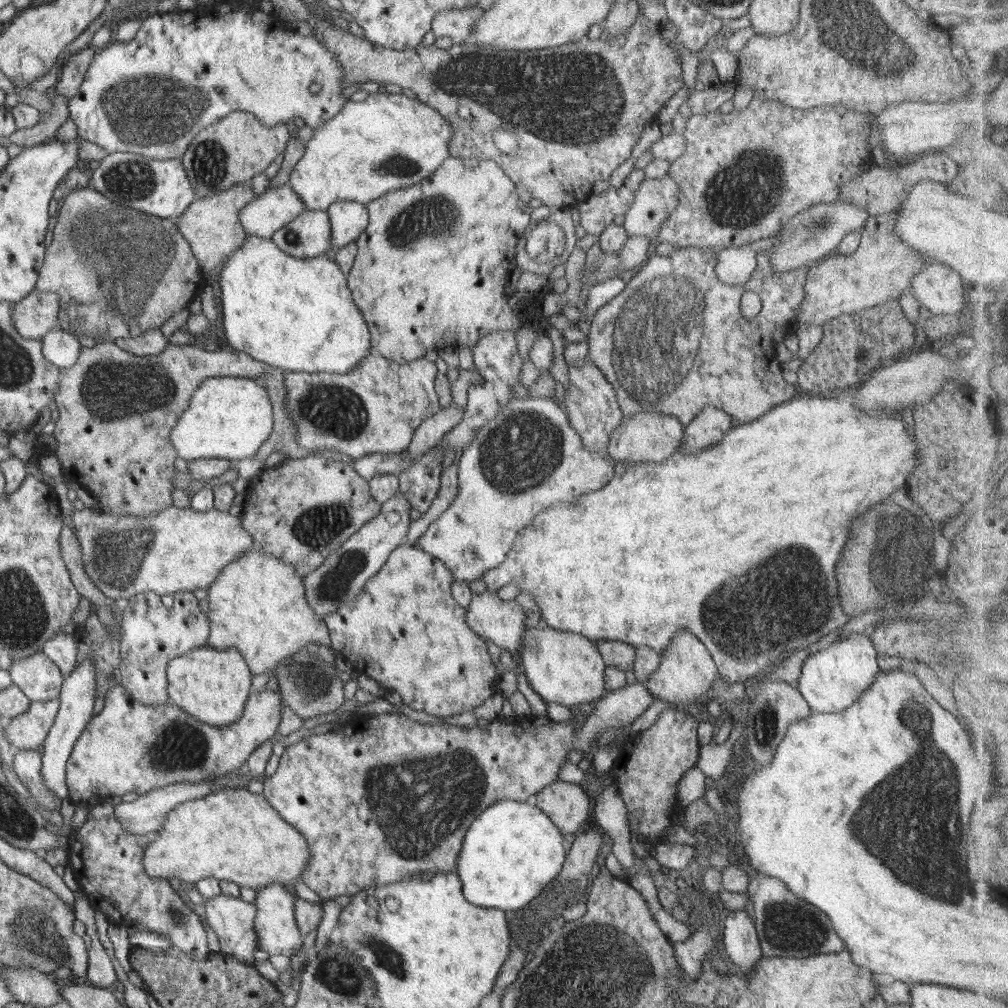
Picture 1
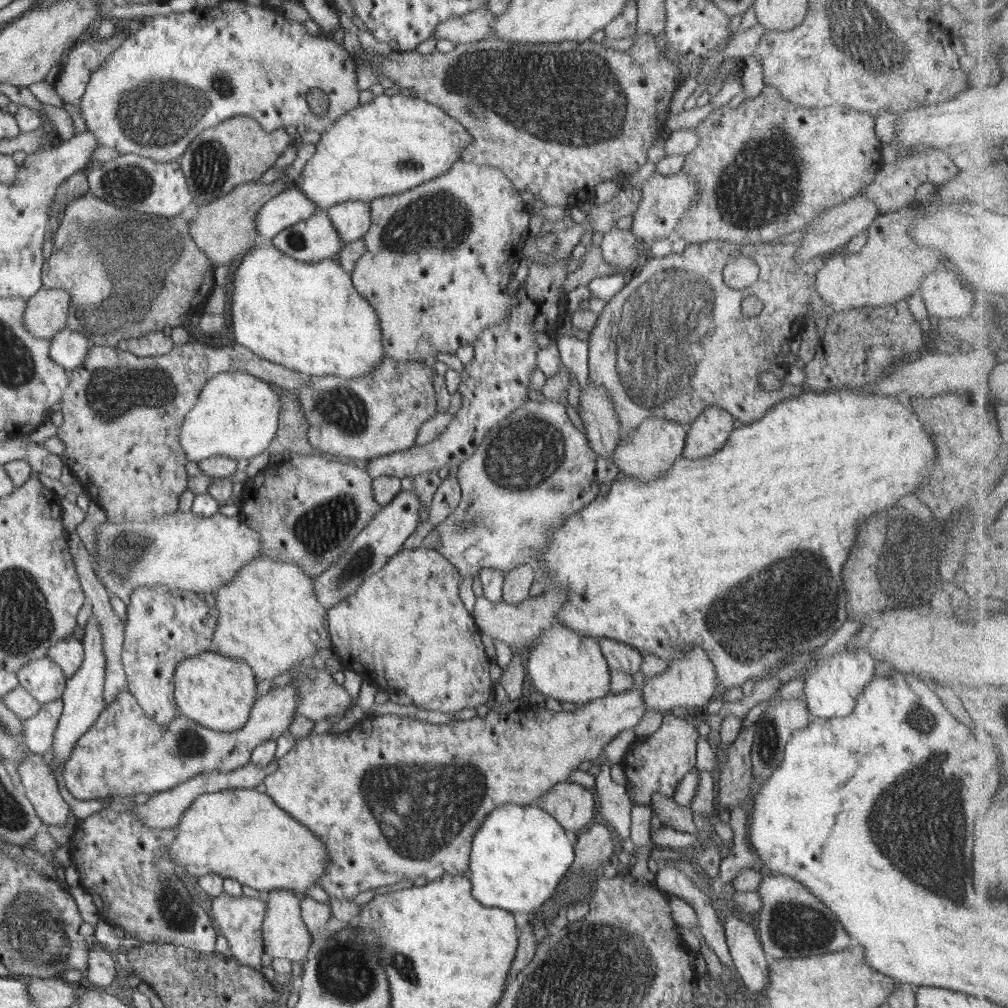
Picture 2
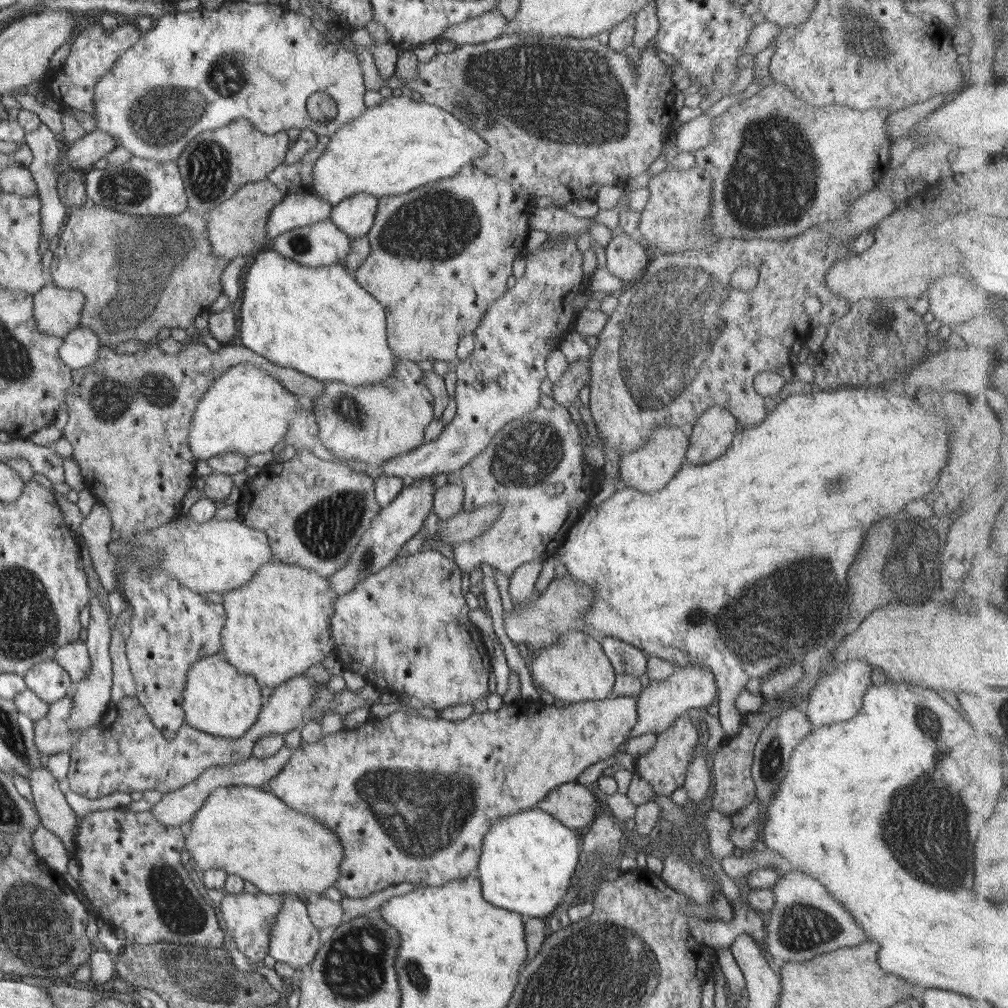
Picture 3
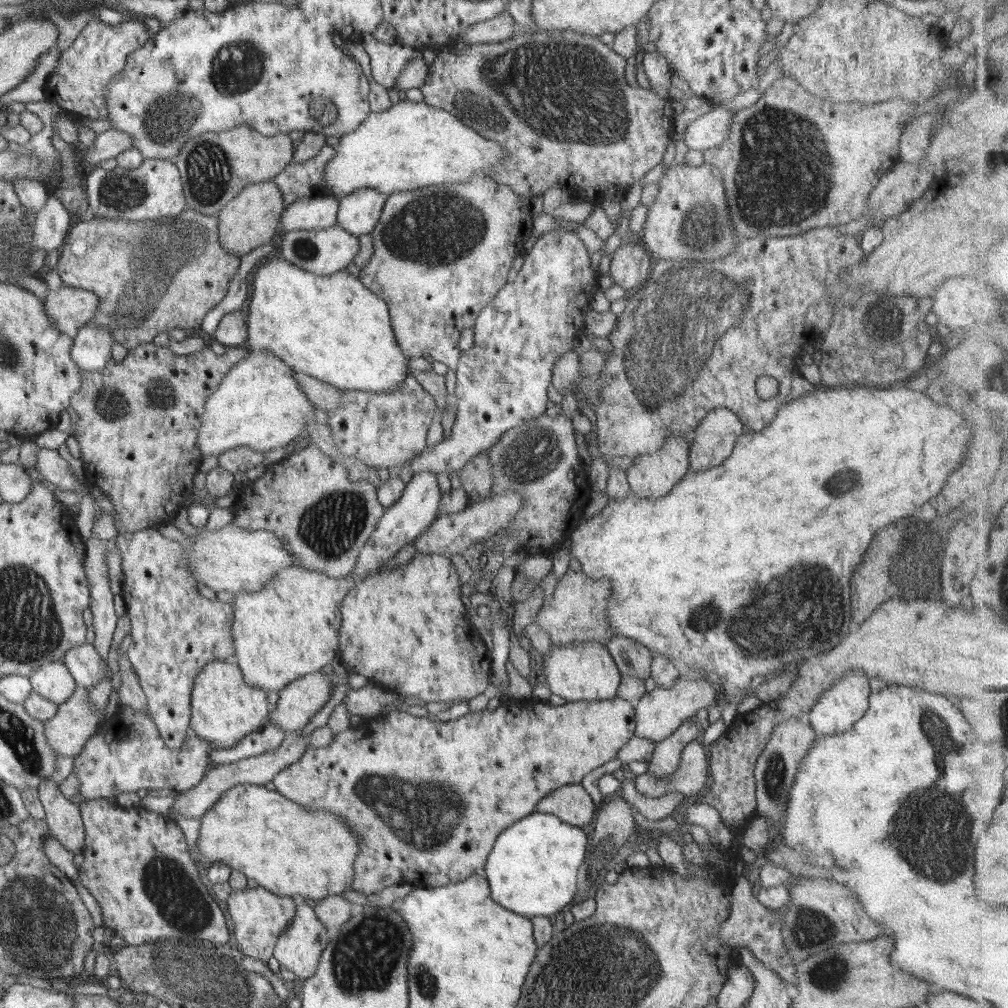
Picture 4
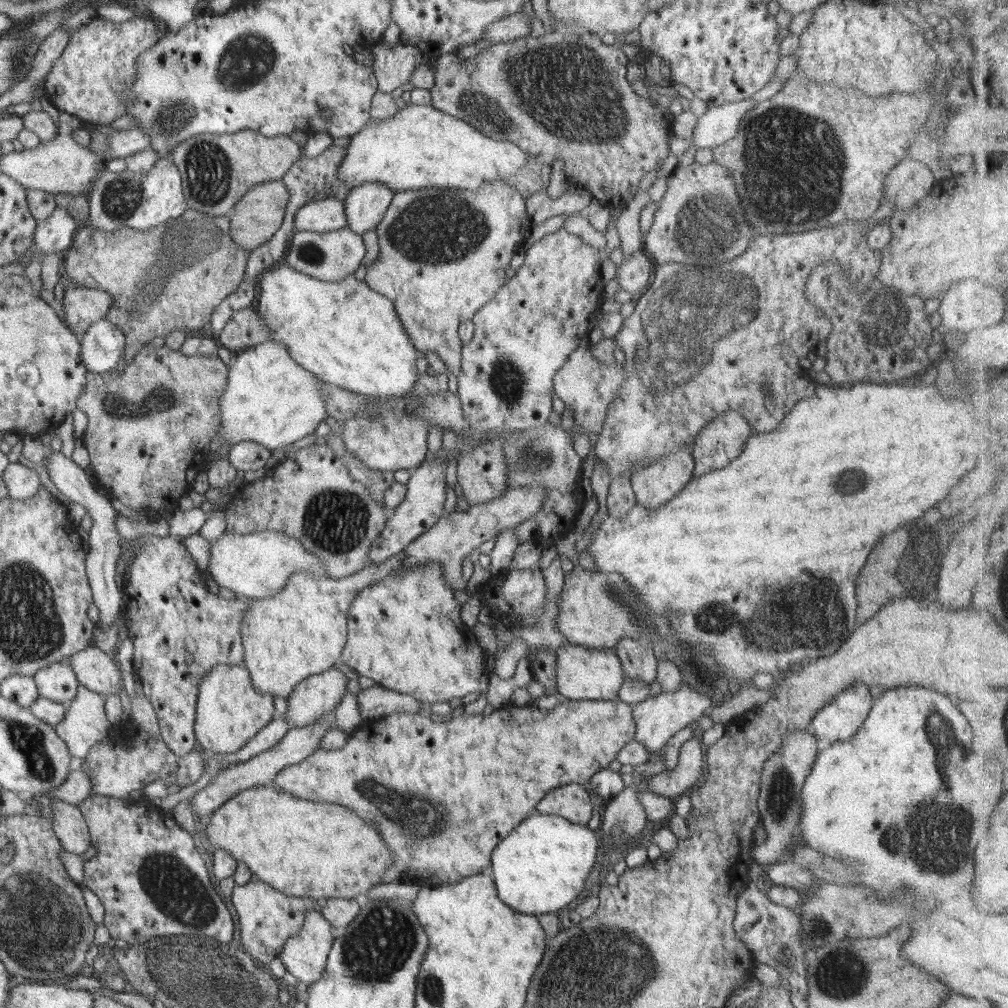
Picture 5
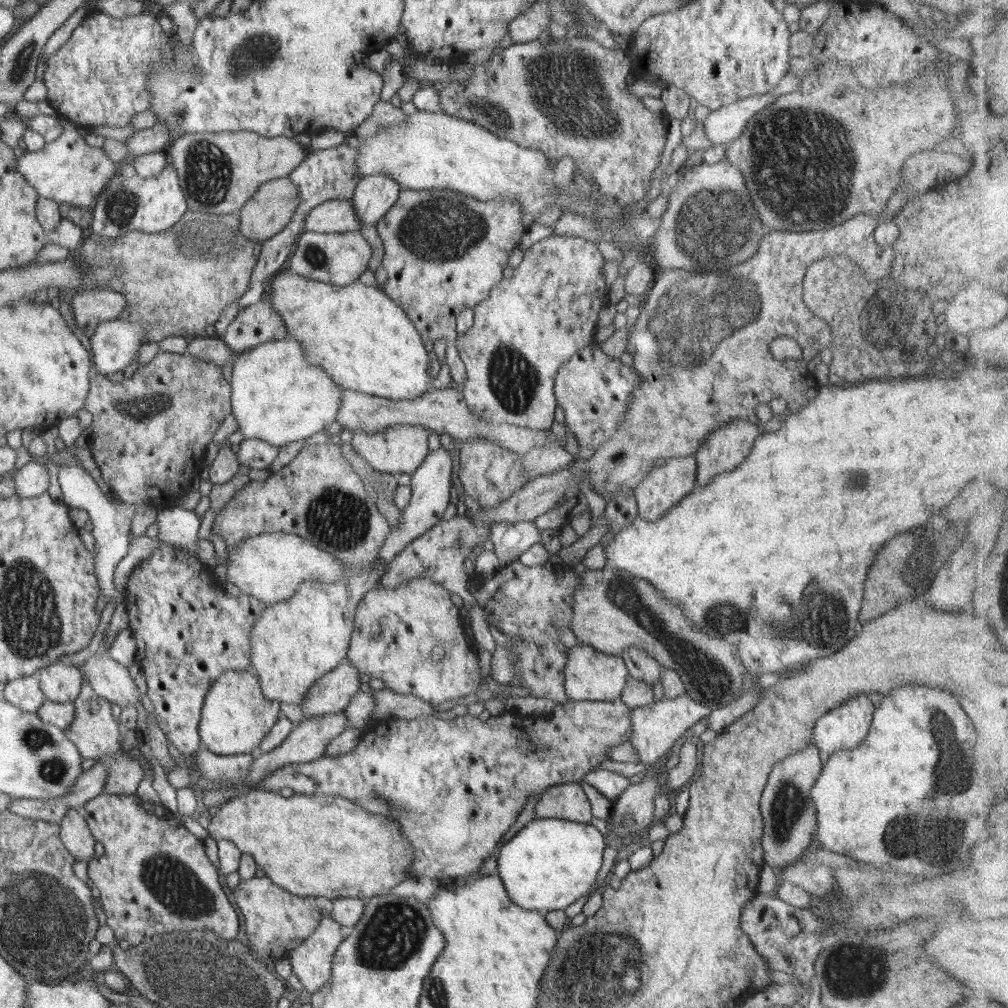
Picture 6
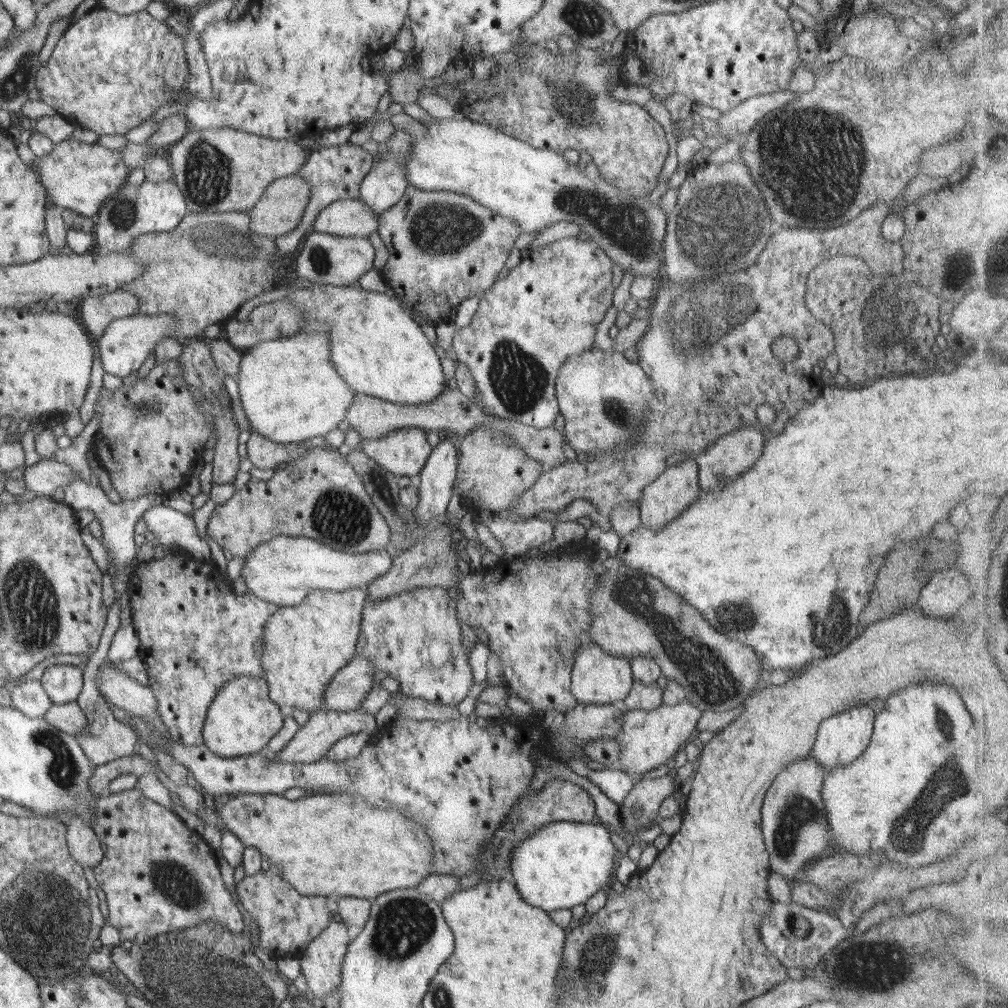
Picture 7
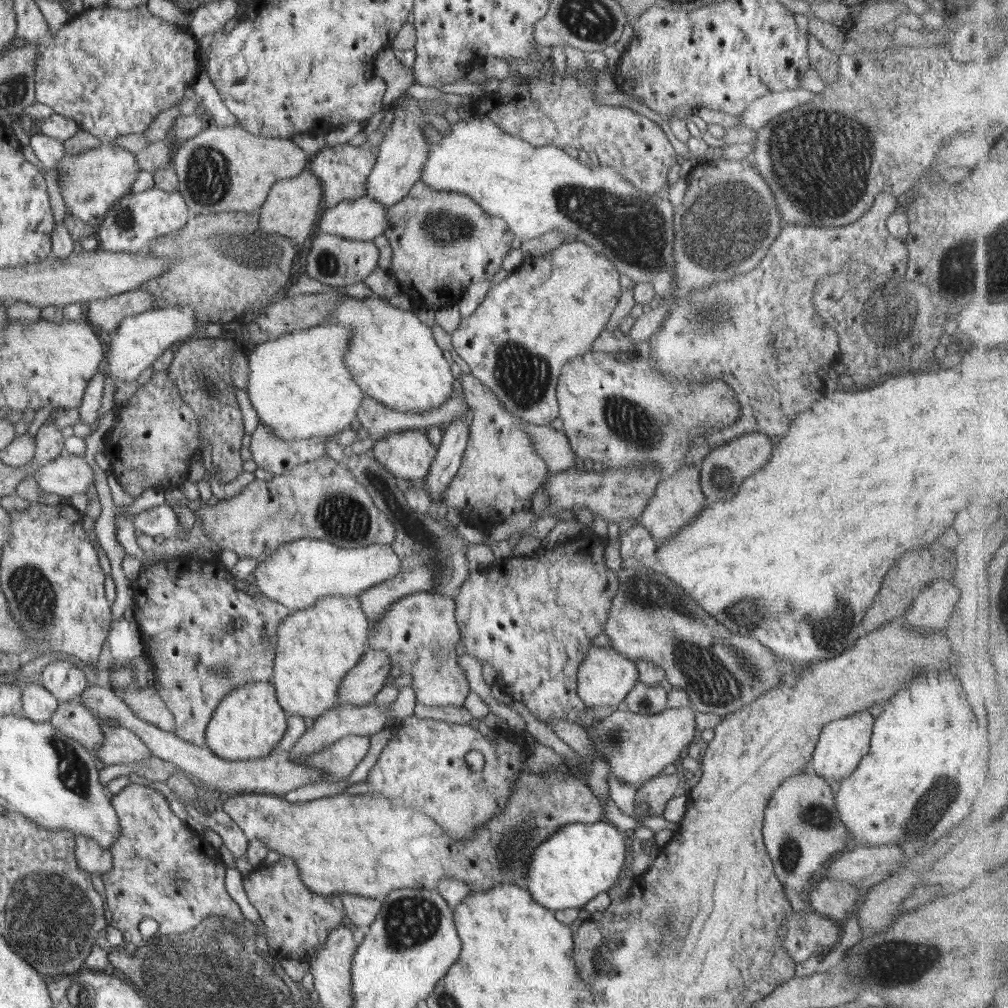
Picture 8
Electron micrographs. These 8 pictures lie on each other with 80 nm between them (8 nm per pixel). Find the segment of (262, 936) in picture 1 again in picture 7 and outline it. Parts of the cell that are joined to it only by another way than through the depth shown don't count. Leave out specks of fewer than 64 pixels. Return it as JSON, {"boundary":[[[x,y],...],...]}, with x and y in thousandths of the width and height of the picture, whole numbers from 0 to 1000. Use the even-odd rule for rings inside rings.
{"boundary":[[[329,914],[306,938],[295,946],[312,990],[323,990],[338,977],[338,960],[347,937],[345,919]]]}

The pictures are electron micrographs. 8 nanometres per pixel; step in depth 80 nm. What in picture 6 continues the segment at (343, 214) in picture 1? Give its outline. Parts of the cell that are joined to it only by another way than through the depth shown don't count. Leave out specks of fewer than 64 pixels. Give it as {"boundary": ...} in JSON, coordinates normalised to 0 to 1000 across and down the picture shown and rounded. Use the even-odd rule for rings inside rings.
{"boundary":[[[377,172],[357,178],[348,199],[359,226],[373,224],[395,198],[398,188],[388,175]]]}

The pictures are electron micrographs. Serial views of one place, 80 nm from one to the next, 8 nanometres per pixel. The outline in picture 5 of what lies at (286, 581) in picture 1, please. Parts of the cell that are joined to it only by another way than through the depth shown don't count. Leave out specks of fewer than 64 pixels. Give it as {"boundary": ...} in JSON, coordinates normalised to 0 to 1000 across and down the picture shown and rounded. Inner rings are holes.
{"boundary":[[[400,547],[367,559],[341,574],[329,574],[302,565],[292,567],[276,589],[248,594],[239,630],[242,661],[247,665],[252,683],[258,688],[286,692],[300,675],[333,661],[344,636],[346,603],[351,592],[360,583],[393,567],[399,556]]]}

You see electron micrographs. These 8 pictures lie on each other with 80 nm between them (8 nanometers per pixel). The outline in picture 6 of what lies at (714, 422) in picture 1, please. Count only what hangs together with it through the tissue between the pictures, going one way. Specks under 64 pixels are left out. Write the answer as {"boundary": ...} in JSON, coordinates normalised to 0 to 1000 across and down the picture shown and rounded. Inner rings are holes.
{"boundary":[[[729,415],[718,424],[706,428],[688,450],[691,457],[691,480],[700,482],[710,470],[734,462],[755,431],[750,421],[736,415]]]}

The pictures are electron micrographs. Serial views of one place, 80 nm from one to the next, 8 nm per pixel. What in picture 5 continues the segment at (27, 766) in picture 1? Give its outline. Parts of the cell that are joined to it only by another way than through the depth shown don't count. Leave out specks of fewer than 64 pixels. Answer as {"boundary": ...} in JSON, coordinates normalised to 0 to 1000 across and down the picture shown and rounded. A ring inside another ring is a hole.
{"boundary":[[[50,793],[52,817],[61,833],[62,841],[67,846],[82,849],[89,841],[88,821],[78,801],[62,796],[60,793]]]}

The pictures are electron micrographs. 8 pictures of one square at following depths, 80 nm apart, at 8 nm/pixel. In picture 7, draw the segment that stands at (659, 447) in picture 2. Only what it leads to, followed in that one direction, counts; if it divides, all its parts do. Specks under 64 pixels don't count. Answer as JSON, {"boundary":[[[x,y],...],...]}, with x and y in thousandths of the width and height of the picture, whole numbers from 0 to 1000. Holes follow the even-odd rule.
{"boundary":[[[690,454],[681,455],[667,463],[662,463],[649,478],[646,478],[638,486],[634,496],[636,520],[647,526],[655,526],[660,523],[660,520],[664,520],[678,510],[688,498],[690,498],[696,490],[692,465]]]}

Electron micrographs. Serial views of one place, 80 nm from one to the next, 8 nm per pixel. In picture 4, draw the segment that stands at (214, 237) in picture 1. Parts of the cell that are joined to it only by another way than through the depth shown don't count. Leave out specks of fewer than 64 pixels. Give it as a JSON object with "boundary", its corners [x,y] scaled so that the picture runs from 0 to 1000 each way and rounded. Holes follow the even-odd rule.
{"boundary":[[[266,179],[243,185],[238,192],[224,201],[214,213],[219,245],[227,251],[241,253],[267,241],[277,228],[277,218],[283,205],[280,189],[274,180]]]}

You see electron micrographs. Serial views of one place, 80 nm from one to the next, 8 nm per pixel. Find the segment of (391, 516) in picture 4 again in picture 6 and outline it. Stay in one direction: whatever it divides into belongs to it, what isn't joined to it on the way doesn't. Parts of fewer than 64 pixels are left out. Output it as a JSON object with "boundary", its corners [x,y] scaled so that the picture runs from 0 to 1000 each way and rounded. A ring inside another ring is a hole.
{"boundary":[[[438,442],[435,446],[426,448],[420,459],[408,469],[408,495],[407,500],[400,506],[398,519],[394,524],[388,524],[384,530],[379,544],[376,546],[376,552],[381,555],[383,560],[387,560],[388,556],[412,534],[421,530],[426,524],[438,518],[440,508],[446,499],[446,477],[450,476],[450,467],[452,462],[450,454],[446,453],[444,444]]]}

